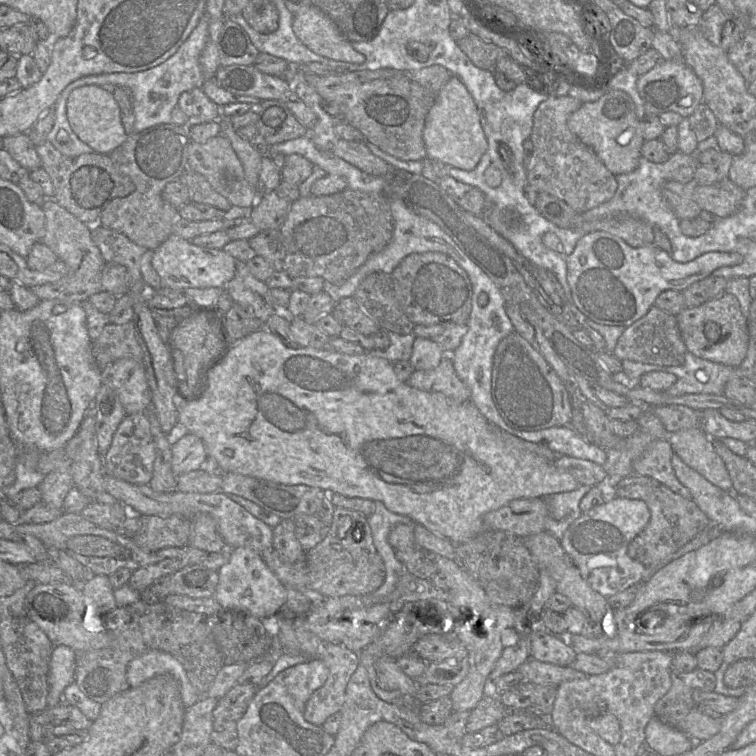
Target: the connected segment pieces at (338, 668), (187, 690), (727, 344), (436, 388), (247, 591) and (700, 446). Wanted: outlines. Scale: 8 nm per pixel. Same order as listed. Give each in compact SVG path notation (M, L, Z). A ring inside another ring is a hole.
M324 644L321 647L320 659L328 668L329 675L323 686L312 693L304 710L305 720L317 726L322 726L329 716L341 710L345 702L345 692L349 679L360 665L357 652L338 644Z
M150 650L133 659L127 667L127 682L136 688L146 680L158 675L169 674L180 685L185 708L197 703L202 695L190 683L182 664L171 654L160 650Z
M723 293L700 306L685 307L676 319L687 350L693 355L734 368L738 368L746 357L749 342L747 318L734 295Z
M448 354L433 370L415 370L406 383L422 391L441 392L457 404L470 401L470 390L456 374Z
M248 547L229 550L229 560L218 571L218 585L213 595L222 609L244 610L261 619L276 619L287 599L285 587L270 570L261 554Z
M689 428L671 433L668 441L674 453L676 453L686 465L724 491L730 492L732 490L732 481L725 464L715 452L713 440L708 437L701 428Z

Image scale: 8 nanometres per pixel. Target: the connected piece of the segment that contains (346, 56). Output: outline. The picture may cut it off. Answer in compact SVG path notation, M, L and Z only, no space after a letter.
M311 4L293 17L296 37L314 53L337 61L362 64L365 56L357 52L334 21Z

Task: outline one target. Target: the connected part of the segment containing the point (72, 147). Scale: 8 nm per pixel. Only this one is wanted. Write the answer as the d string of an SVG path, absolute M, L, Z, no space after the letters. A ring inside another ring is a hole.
M205 12L196 28L179 47L176 53L152 69L139 73L88 75L71 82L65 87L57 99L54 110L54 124L47 136L47 141L57 150L60 149L64 155L69 157L76 157L81 155L82 152L87 151L87 145L82 142L71 129L66 112L67 99L70 93L83 85L96 85L104 89L105 87L112 87L112 85L127 88L131 93L132 108L135 116L135 132L141 132L158 124L170 124L172 110L178 107L180 95L183 92L190 92L195 88L201 88L204 82L199 58L208 40L208 26L209 21ZM59 130L64 130L68 134L69 138L67 143L58 141L57 133Z

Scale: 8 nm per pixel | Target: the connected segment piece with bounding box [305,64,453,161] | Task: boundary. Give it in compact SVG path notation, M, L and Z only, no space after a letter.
M435 64L418 70L383 68L328 76L306 73L305 78L324 101L336 103L341 108L348 122L363 134L365 141L397 159L423 161L427 157L423 138L426 118L440 90L452 76L448 69Z

